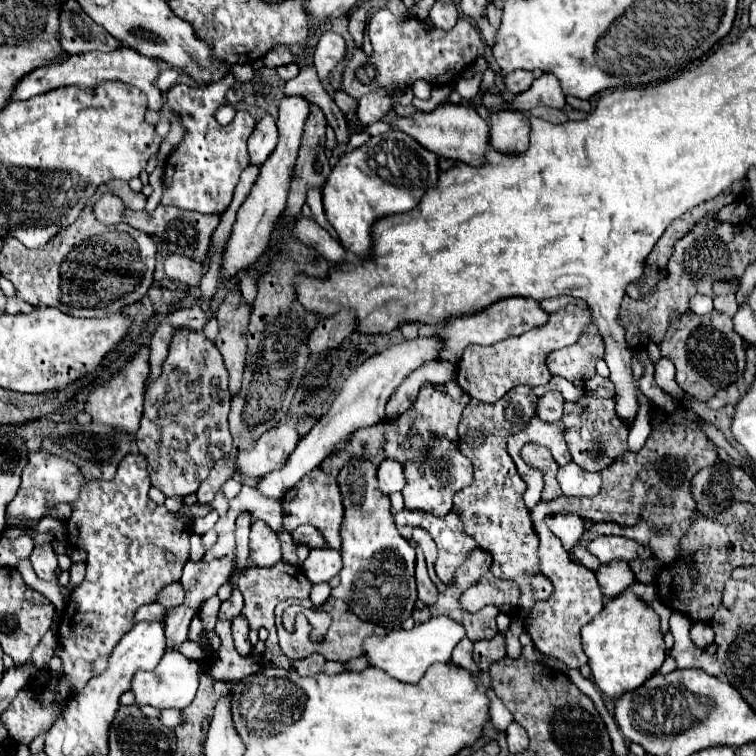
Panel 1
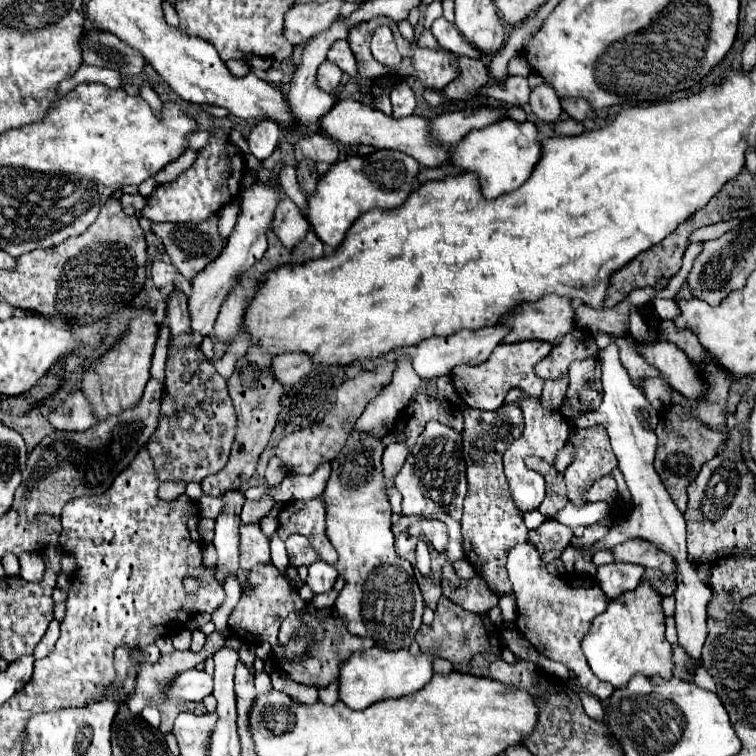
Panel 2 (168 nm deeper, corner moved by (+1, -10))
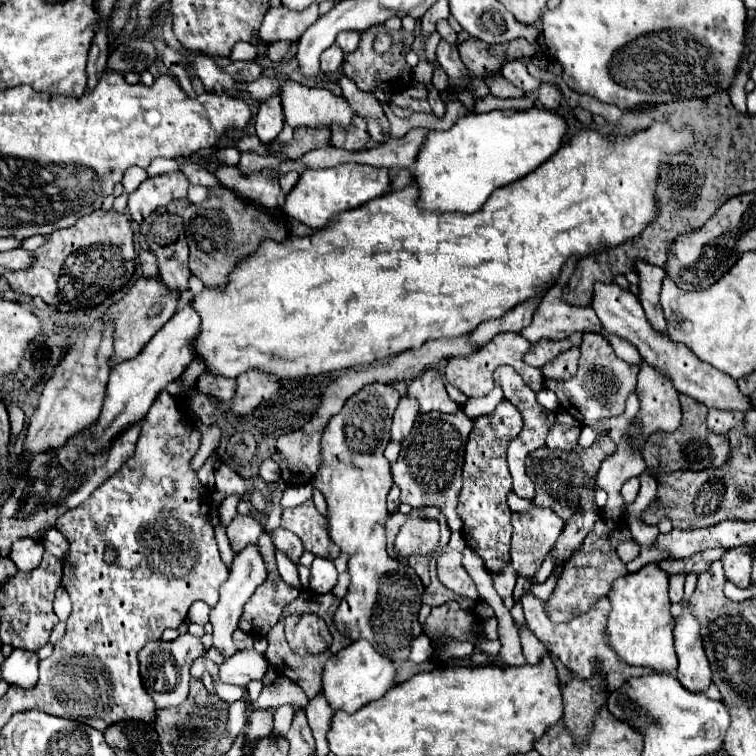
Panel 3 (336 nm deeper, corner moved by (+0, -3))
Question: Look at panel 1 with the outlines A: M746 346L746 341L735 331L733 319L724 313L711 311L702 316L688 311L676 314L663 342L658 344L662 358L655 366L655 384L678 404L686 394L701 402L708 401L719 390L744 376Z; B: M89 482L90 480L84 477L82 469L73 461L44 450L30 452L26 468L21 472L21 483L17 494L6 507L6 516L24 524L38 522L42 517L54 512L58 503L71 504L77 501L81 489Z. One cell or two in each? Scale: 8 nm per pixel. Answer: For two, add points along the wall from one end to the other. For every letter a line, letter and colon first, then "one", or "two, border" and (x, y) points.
A: two, border (662, 357), (668, 358), (674, 364), (675, 382), (685, 394)
B: one

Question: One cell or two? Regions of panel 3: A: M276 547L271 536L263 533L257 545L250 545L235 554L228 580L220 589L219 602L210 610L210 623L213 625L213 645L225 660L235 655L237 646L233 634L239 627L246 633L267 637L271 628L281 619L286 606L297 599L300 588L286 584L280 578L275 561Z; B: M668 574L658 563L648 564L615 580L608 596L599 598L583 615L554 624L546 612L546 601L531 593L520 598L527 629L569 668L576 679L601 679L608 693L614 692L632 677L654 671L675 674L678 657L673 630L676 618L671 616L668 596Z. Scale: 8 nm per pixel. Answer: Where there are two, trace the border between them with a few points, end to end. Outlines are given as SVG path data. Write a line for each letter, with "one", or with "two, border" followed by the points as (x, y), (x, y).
A: two, border (257, 545), (258, 552), (263, 558), (267, 575), (244, 603), (237, 623), (238, 626)
B: two, border (606, 596), (610, 610), (603, 636), (607, 644), (624, 662), (653, 671)

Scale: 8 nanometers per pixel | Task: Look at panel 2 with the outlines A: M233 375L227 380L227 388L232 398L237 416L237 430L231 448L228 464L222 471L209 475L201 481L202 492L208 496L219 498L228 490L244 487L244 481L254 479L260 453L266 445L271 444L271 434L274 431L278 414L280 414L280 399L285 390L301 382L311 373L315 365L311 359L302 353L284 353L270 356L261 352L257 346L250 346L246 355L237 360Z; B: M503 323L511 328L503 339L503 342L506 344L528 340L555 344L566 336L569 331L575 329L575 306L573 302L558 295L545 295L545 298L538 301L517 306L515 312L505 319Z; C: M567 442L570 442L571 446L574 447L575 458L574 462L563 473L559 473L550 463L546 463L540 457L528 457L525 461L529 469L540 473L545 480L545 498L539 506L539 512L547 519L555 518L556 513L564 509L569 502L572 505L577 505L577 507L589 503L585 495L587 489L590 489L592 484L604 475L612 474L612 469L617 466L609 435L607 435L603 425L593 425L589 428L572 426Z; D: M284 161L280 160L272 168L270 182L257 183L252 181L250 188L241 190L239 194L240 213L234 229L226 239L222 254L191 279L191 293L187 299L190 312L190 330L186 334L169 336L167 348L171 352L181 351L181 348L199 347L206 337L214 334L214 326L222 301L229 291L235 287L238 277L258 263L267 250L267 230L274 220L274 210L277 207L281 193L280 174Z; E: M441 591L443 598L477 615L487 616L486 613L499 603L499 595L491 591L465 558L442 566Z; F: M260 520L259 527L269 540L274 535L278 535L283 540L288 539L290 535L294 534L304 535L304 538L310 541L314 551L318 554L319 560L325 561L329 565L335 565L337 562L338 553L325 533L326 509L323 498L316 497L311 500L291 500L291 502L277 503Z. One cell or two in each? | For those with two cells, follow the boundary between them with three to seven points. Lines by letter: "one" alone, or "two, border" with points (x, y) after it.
A: two, border (273, 356), (268, 363), (268, 371), (285, 389)
B: one
C: two, border (563, 473), (566, 488), (568, 502)
D: one
E: two, border (452, 563), (453, 571), (461, 579), (470, 579), (476, 575)
F: two, border (285, 503), (277, 517), (277, 534)

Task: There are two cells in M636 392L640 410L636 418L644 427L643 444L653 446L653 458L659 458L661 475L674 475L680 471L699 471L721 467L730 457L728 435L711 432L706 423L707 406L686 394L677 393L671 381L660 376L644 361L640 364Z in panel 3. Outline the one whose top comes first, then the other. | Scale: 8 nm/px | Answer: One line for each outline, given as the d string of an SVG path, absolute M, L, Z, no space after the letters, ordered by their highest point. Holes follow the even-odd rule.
M644 361L640 364L636 392L641 403L636 418L644 427L645 438L658 431L679 428L682 421L680 393L671 381Z
M680 394L679 396L682 421L674 431L658 431L643 440L645 446L653 446L653 458L659 458L661 475L674 475L680 471L699 471L721 467L730 457L730 441L728 435L711 432L706 423L707 406L697 400Z

